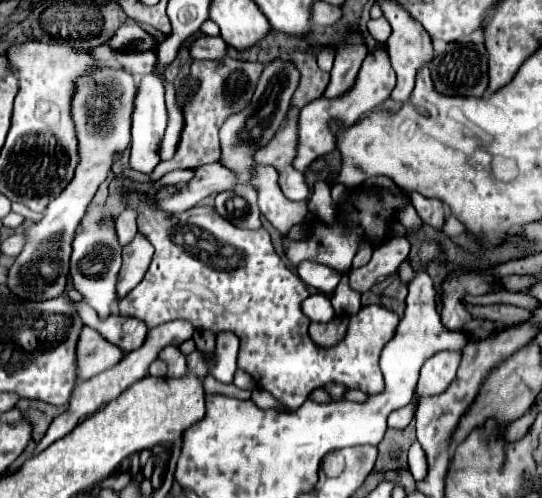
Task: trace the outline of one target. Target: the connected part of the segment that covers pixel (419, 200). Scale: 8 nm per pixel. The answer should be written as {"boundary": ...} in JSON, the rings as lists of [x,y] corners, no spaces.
{"boundary":[[[414,191],[414,193],[410,193],[410,201],[424,223],[428,223],[436,229],[440,229],[444,225],[446,211],[444,211],[444,205],[440,199],[428,199],[428,197]]]}

